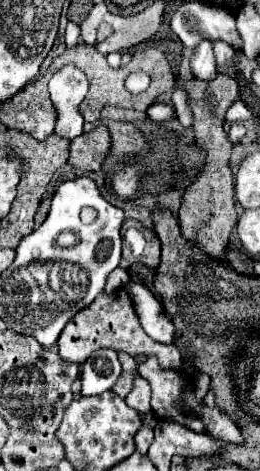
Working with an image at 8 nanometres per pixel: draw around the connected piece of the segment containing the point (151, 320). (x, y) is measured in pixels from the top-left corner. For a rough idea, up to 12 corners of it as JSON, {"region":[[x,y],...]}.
{"region":[[127,283],[145,333],[173,343],[175,327],[145,285]]}

